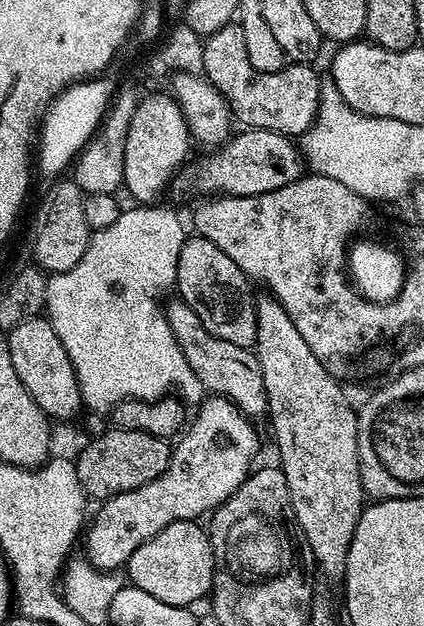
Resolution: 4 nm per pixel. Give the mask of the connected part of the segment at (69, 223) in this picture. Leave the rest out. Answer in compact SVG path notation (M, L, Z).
M71 178L58 179L45 192L35 216L35 241L31 244L34 263L47 274L68 272L81 262L93 235L85 220L85 194Z

